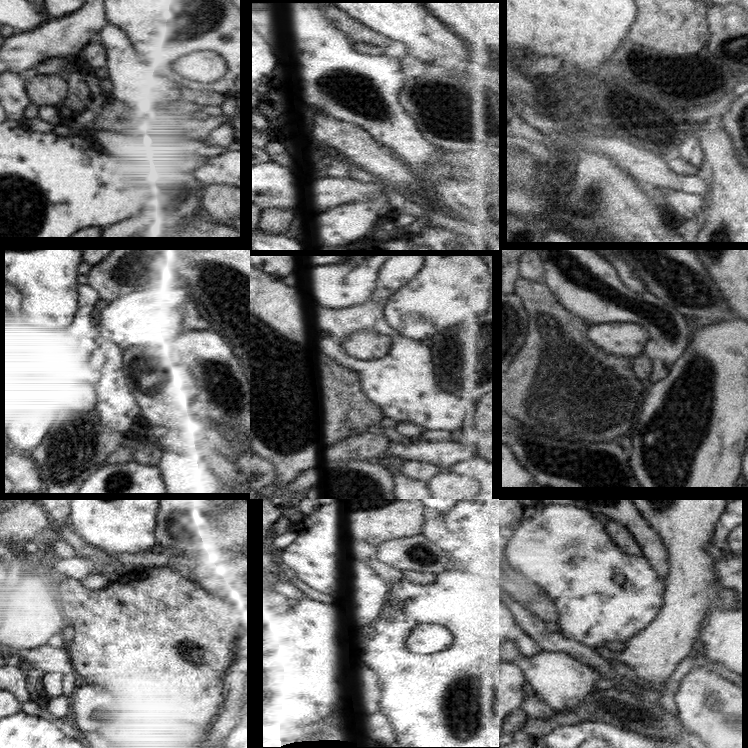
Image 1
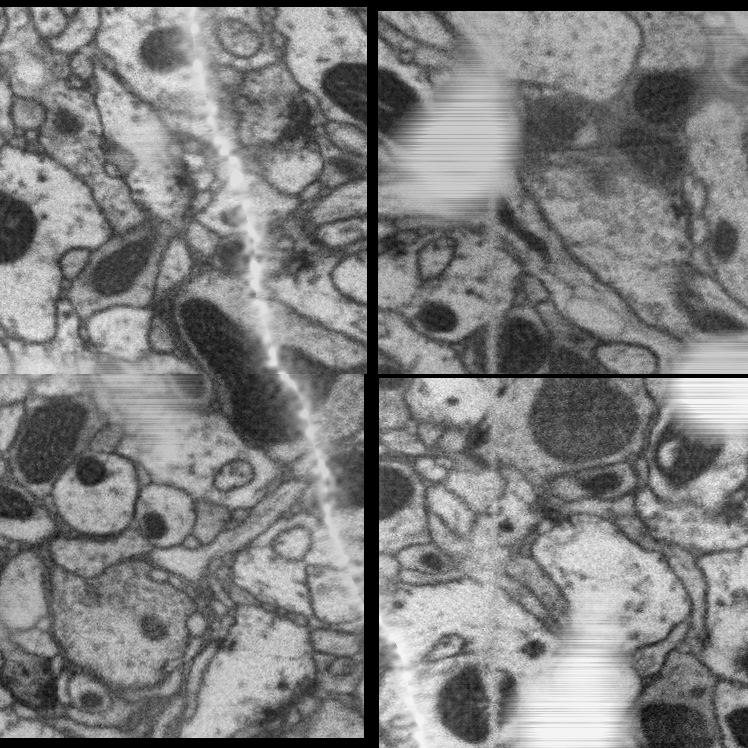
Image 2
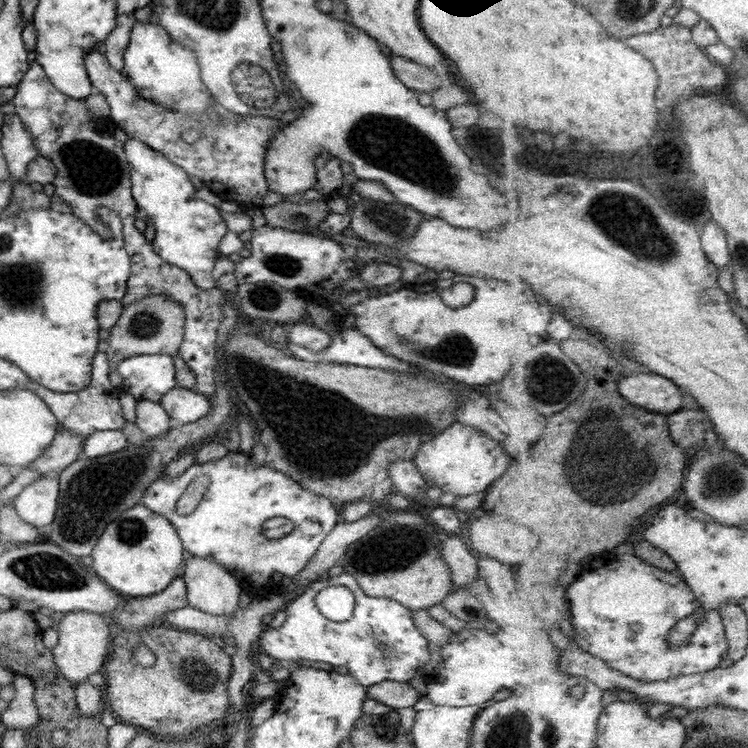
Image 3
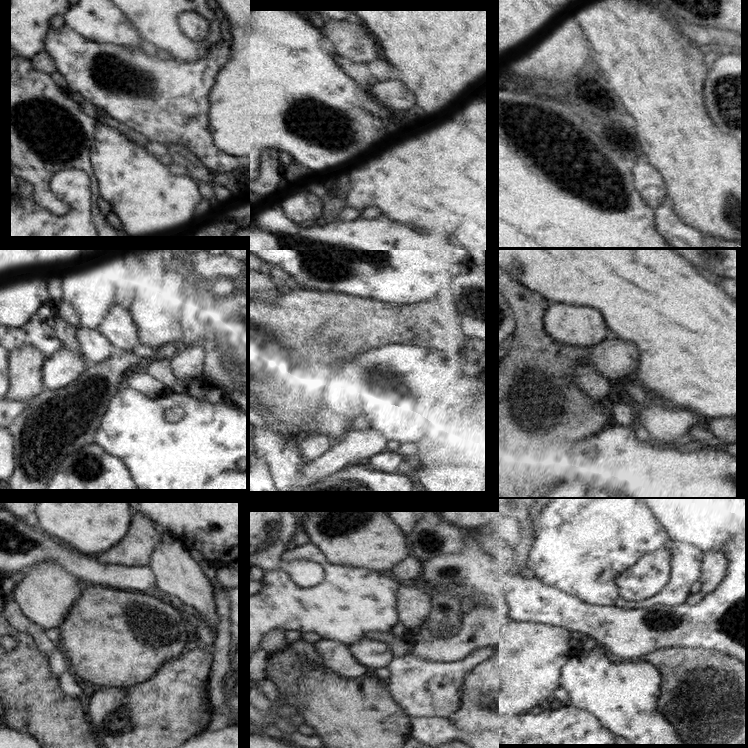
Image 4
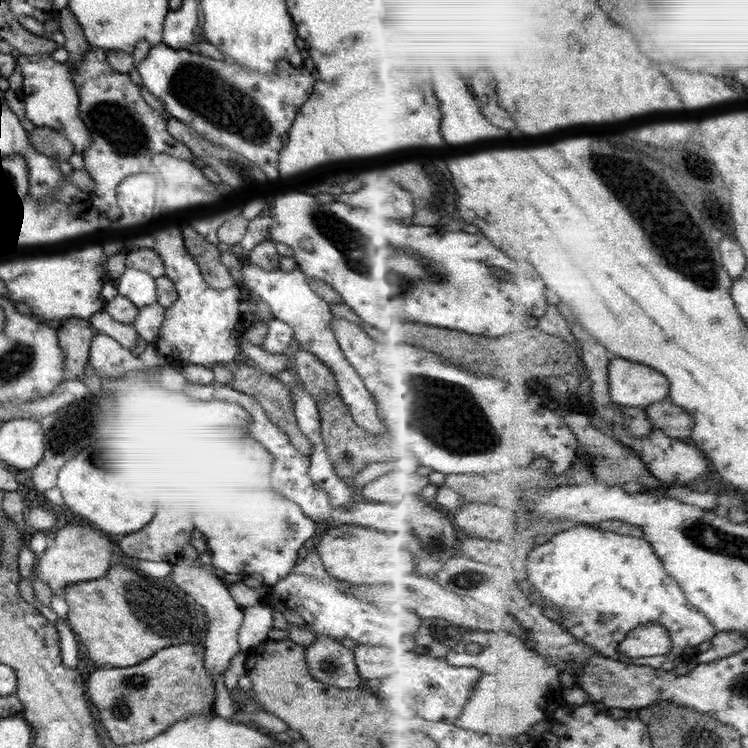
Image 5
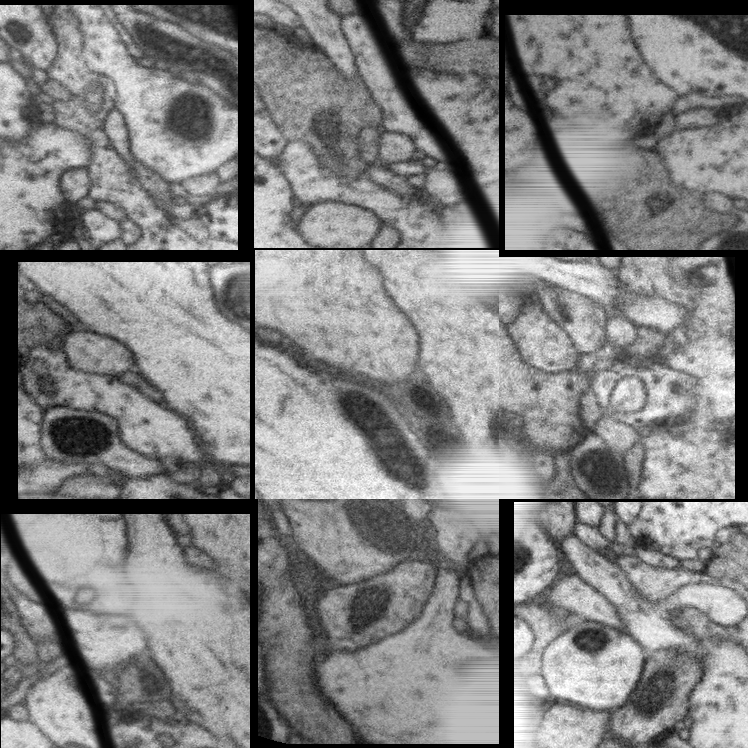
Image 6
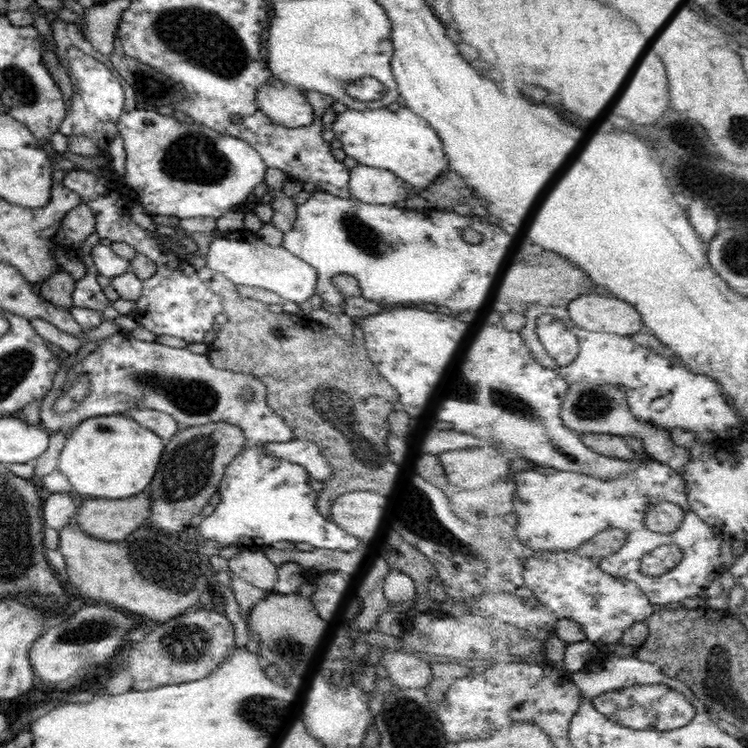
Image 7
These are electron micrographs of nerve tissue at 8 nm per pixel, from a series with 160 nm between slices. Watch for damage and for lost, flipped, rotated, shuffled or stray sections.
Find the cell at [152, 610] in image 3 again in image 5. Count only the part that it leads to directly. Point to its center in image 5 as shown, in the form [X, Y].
[164, 538]

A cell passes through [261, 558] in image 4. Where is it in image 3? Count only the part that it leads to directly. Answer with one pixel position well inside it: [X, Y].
[227, 526]

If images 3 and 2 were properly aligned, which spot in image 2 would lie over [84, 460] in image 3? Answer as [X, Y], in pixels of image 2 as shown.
[44, 395]

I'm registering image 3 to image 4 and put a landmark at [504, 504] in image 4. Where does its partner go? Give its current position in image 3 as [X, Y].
[540, 564]

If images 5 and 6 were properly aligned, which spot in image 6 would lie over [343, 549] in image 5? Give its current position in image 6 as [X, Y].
[329, 219]

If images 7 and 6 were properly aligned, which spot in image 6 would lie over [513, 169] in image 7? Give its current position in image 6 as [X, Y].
[227, 678]

